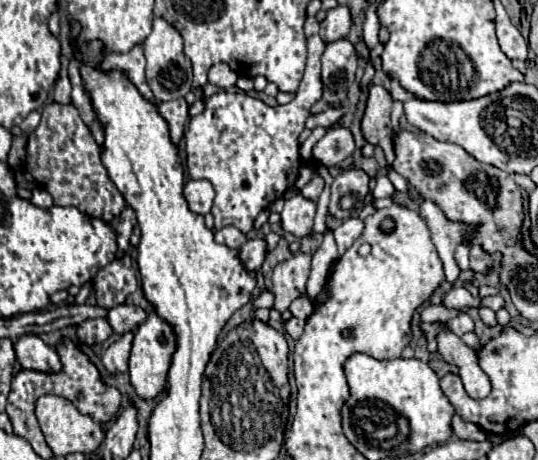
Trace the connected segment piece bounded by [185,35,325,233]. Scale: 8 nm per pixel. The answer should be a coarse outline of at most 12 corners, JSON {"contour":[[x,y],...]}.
{"contour":[[319,35],[291,103],[219,91],[185,133],[215,229],[253,229],[295,185],[323,95]]}

